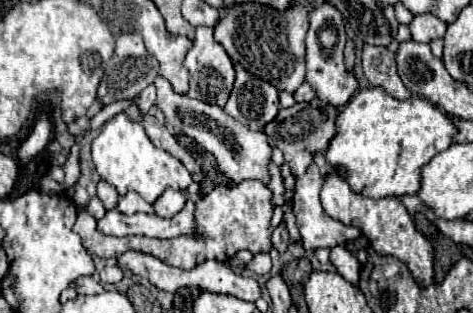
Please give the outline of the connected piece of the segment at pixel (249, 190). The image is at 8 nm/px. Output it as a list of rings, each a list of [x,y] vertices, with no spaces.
[[[246,180],[236,186],[216,186],[210,194],[196,200],[195,221],[199,233],[197,237],[178,236],[170,240],[160,240],[160,238],[146,238],[146,236],[126,236],[126,238],[104,236],[102,232],[96,230],[96,220],[86,210],[78,214],[76,224],[72,228],[82,238],[84,248],[90,254],[96,254],[100,258],[118,256],[120,252],[126,252],[126,250],[138,250],[138,252],[152,254],[170,266],[192,270],[194,266],[198,266],[198,260],[208,260],[208,258],[228,260],[240,250],[250,250],[252,254],[270,252],[272,248],[270,218],[274,210],[274,206],[270,204],[270,198],[272,198],[272,192],[268,190],[268,186],[264,186],[258,180]]]

